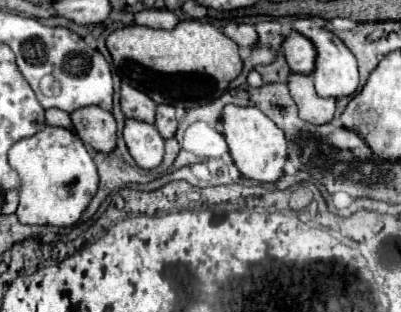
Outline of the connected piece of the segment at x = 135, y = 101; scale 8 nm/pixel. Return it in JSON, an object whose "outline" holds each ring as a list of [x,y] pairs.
{"outline":[[[122,84],[120,90],[120,106],[126,118],[136,118],[136,120],[144,120],[144,122],[154,122],[154,112],[156,112],[156,104],[142,94],[140,90]]]}

